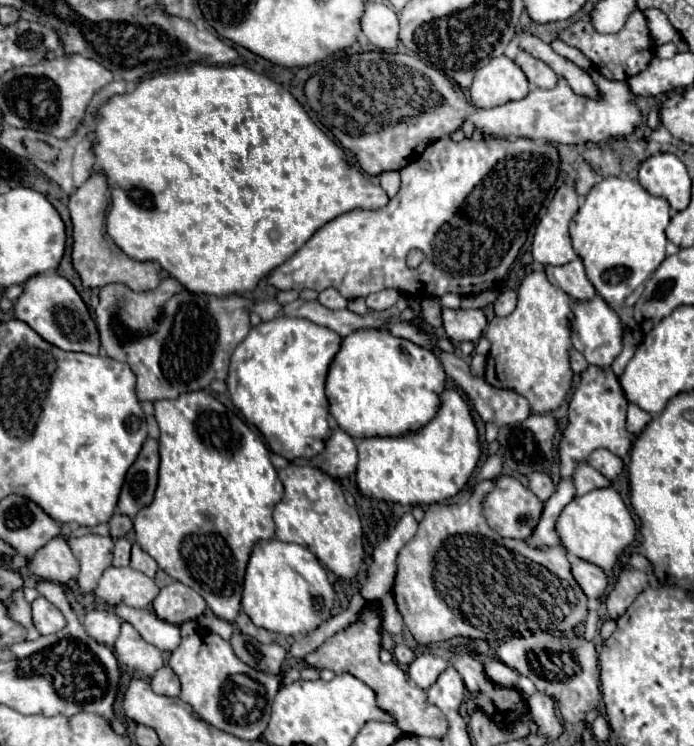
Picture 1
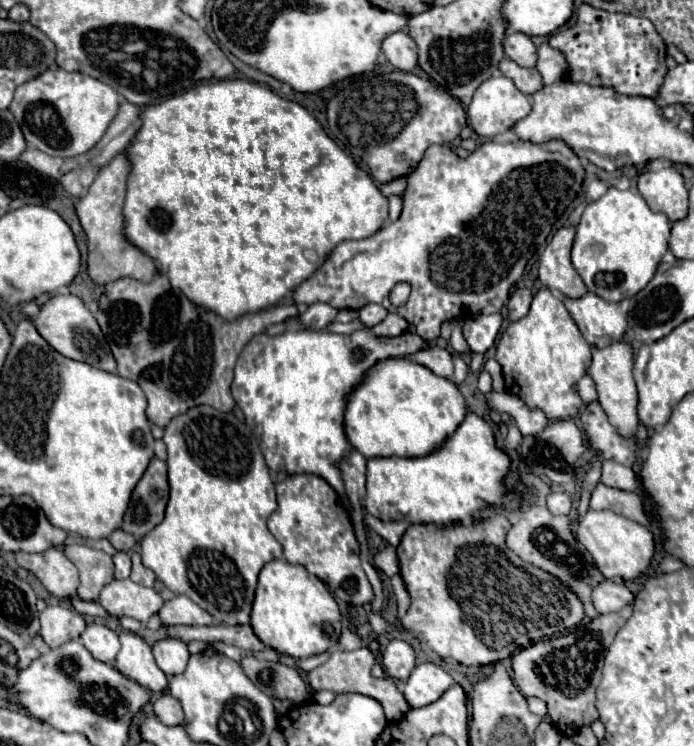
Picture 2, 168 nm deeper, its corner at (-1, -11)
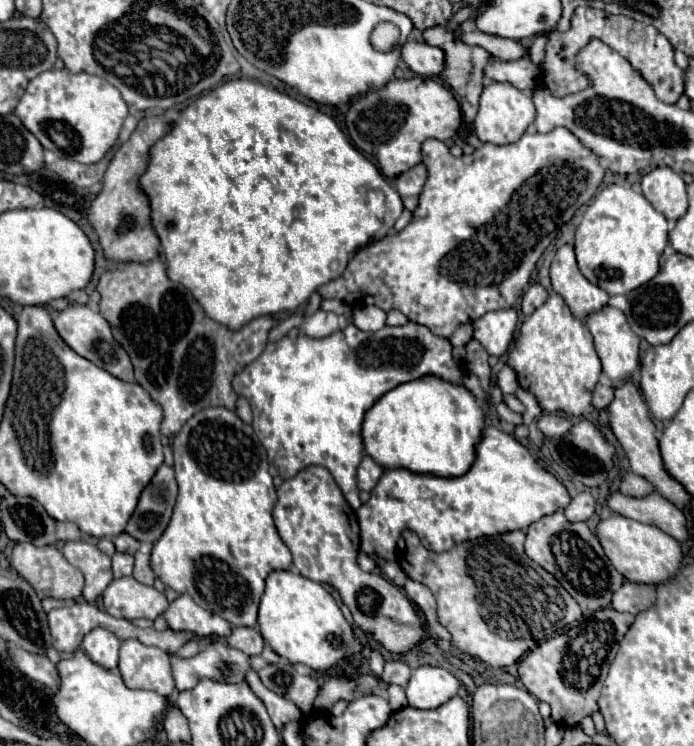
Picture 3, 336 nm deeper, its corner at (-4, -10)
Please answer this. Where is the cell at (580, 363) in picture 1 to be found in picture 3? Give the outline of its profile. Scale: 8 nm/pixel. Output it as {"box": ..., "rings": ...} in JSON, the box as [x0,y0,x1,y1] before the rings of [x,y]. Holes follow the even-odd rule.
{"box":[592,383,612,409],"rings":[[[598,383],[596,387],[594,387],[594,391],[592,391],[592,405],[596,407],[596,409],[606,409],[608,407],[608,403],[612,401],[612,387],[606,387],[606,385],[602,385],[602,383]]]}

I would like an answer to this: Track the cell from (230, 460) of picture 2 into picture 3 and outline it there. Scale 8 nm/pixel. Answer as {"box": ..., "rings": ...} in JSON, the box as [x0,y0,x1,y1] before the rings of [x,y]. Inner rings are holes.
{"box":[150,407,292,627],"rings":[[[206,407],[190,417],[180,433],[174,435],[172,451],[178,499],[166,531],[152,547],[150,565],[156,577],[176,593],[188,593],[200,607],[220,615],[234,627],[254,627],[266,575],[292,565],[292,553],[282,543],[272,521],[276,489],[268,473],[266,451],[254,429],[224,407]]]}

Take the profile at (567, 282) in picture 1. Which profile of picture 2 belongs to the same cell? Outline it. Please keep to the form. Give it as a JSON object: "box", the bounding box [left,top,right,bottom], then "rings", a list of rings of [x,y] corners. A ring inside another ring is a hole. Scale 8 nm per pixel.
{"box":[563,292,627,348],"rings":[[[591,292],[579,300],[563,296],[563,302],[589,346],[607,348],[609,344],[623,340],[627,332],[627,320],[619,304],[607,302]]]}

